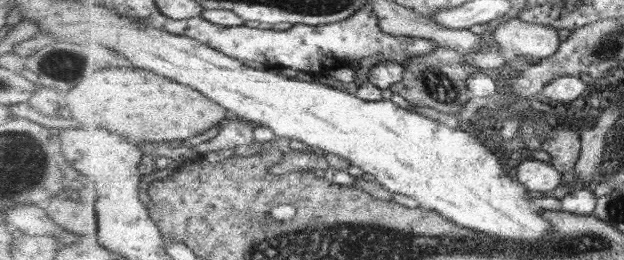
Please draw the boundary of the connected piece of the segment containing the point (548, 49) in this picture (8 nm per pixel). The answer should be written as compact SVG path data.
M519 16L500 24L493 36L511 55L529 55L541 59L548 59L557 53L562 43L556 28L523 22Z

